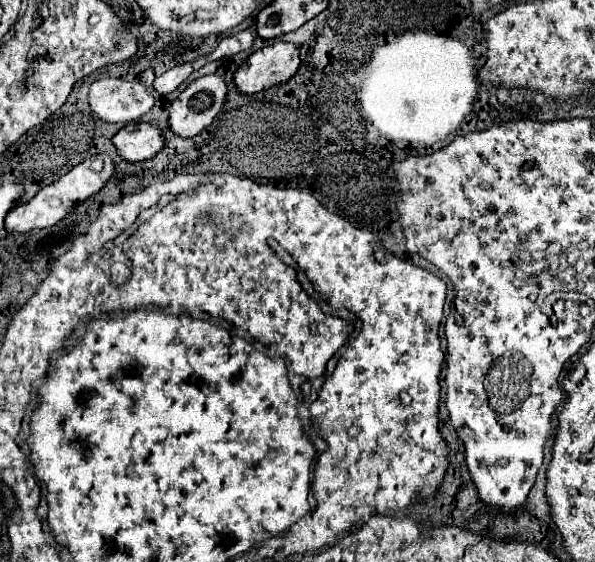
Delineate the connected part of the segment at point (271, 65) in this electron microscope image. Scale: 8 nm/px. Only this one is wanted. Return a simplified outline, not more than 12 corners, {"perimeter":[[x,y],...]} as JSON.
{"perimeter":[[277,41],[251,53],[235,73],[241,93],[287,83],[299,49]]}

